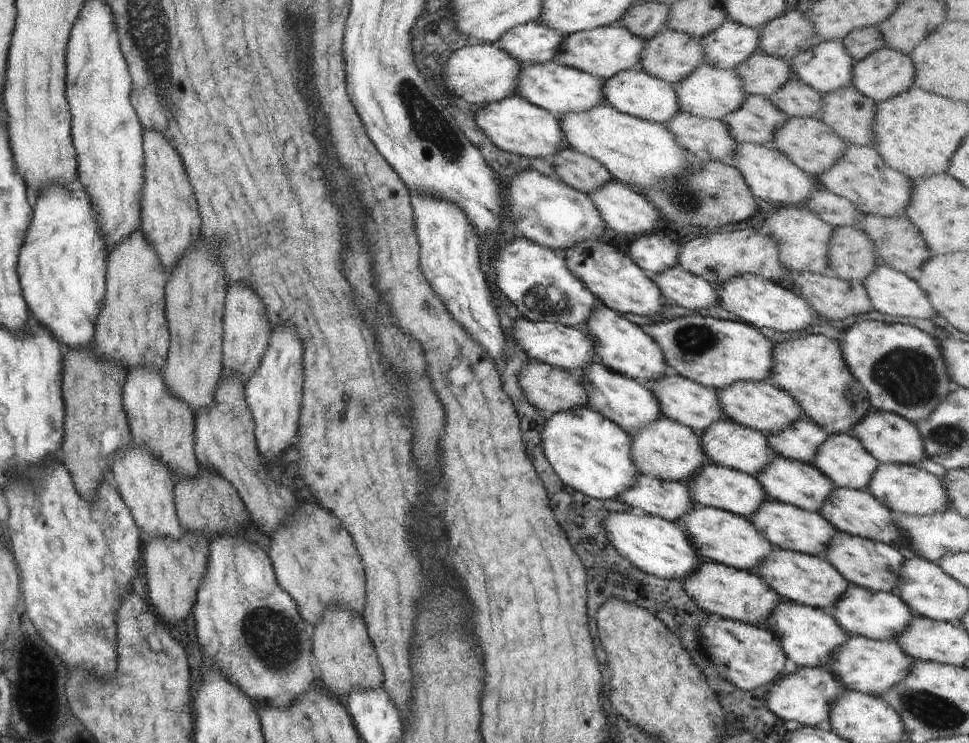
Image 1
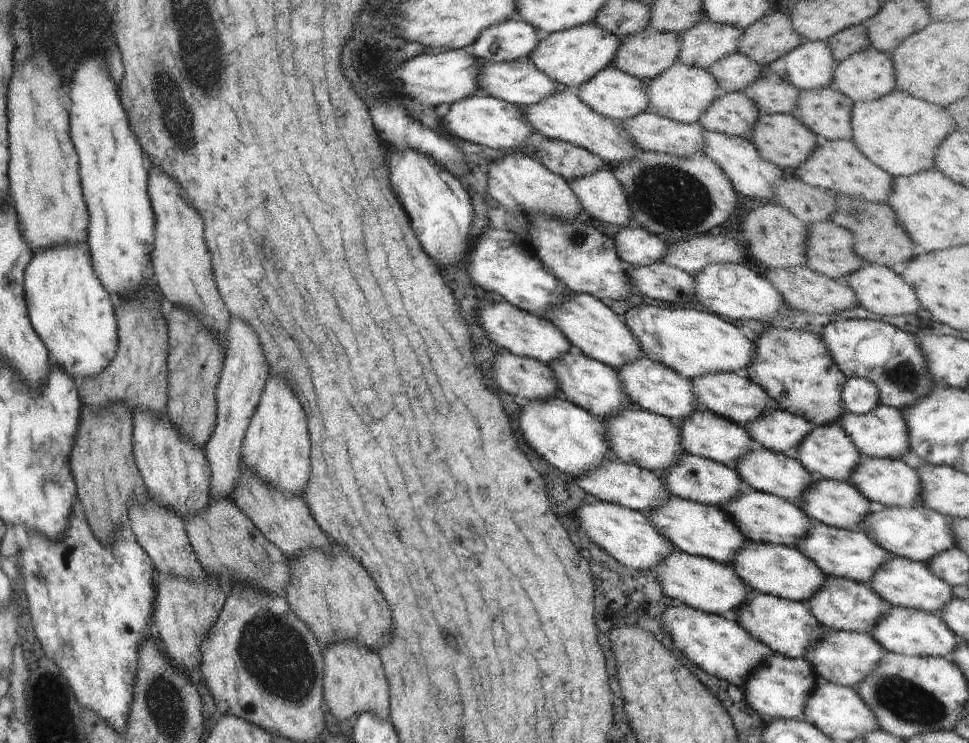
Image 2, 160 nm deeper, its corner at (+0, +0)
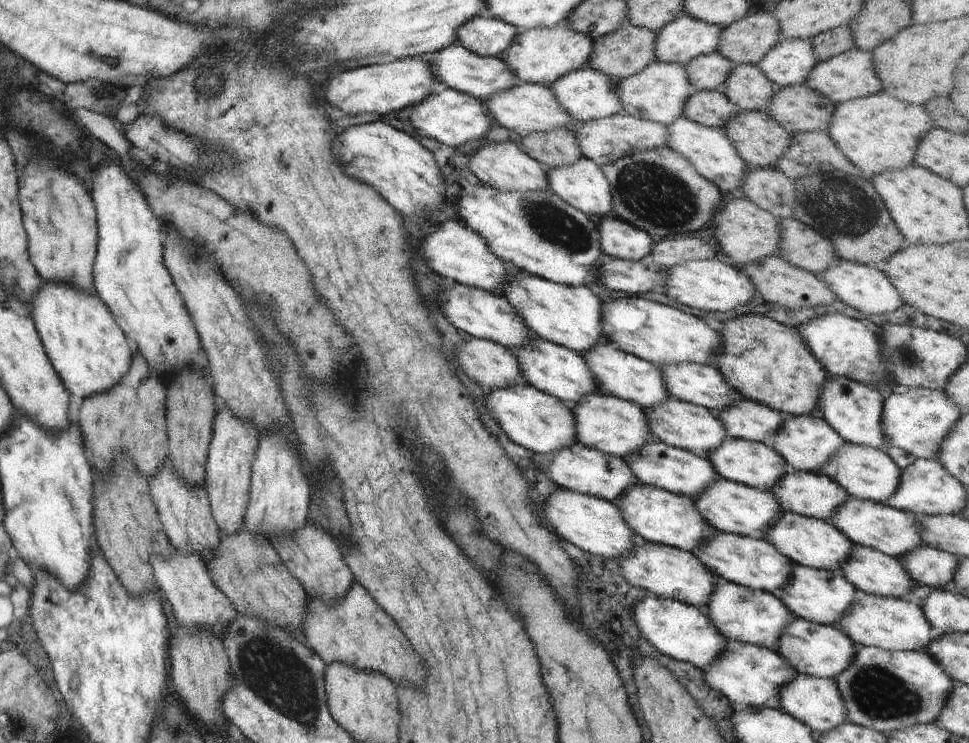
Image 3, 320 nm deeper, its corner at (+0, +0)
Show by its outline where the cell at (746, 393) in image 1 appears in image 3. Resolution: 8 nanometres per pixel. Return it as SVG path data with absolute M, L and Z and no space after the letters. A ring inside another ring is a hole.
M698 363L664 365L662 380L670 396L713 412L740 398L718 368Z

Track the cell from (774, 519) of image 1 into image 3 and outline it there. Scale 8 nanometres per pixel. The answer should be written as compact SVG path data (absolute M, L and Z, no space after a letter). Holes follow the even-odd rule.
M720 476L708 485L701 495L696 495L692 500L702 518L715 531L740 536L762 536L765 538L765 532L770 530L774 519L777 519L782 512L770 489L749 487Z

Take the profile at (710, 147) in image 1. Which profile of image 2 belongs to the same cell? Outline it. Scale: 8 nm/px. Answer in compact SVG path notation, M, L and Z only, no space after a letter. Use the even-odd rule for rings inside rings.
M650 111L624 119L621 127L638 149L679 157L701 152L703 132L706 131L699 122L681 123Z

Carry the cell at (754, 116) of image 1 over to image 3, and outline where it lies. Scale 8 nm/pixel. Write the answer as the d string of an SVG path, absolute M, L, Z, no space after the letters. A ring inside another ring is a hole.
M719 89L698 91L686 99L683 115L692 122L710 128L722 129L729 118L737 112L737 108Z

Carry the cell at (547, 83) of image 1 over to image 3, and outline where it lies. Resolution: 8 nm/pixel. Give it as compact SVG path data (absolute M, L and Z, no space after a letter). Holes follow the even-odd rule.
M458 42L428 54L426 58L429 66L433 69L433 75L438 84L456 89L481 101L513 87L517 82L507 64L500 57L480 56L470 52Z

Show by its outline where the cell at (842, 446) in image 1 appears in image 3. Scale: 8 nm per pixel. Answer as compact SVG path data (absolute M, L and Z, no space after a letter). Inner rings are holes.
M787 415L770 446L785 460L790 470L821 472L831 456L841 449L845 440L822 418L816 415Z

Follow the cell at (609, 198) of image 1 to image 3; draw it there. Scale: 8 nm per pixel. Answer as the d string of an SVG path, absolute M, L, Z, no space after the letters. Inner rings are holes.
M582 156L575 163L558 168L545 168L549 190L564 202L577 208L588 216L606 216L613 214L612 197L609 191L608 179L604 176L601 167L593 160Z

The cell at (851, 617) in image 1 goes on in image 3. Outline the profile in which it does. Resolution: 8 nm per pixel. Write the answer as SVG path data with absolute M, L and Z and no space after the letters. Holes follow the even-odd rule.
M795 563L793 574L789 582L785 584L785 591L780 600L786 605L790 613L810 622L821 625L839 624L842 615L845 615L850 607L853 607L855 588L840 570L822 570L810 568Z

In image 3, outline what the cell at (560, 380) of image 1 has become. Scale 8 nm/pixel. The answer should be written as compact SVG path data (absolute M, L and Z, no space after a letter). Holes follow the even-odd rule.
M466 335L457 354L456 366L484 389L501 389L523 381L515 354L501 344Z

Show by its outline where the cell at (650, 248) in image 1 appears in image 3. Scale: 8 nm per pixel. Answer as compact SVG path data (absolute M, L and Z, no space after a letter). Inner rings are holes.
M613 214L604 216L597 229L604 255L632 262L648 259L654 238L645 230L633 227Z

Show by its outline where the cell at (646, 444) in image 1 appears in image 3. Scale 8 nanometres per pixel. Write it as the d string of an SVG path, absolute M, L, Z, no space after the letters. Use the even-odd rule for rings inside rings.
M600 390L580 399L576 408L571 408L571 413L575 420L576 442L612 456L624 459L641 451L646 443L653 440L649 434L649 421L641 406Z

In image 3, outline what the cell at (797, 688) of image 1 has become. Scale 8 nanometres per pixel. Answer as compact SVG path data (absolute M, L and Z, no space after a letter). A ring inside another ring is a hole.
M726 640L725 650L713 663L702 668L706 682L712 690L720 692L735 707L768 707L780 709L779 688L789 683L796 674L792 665L776 650L770 650L755 644Z

